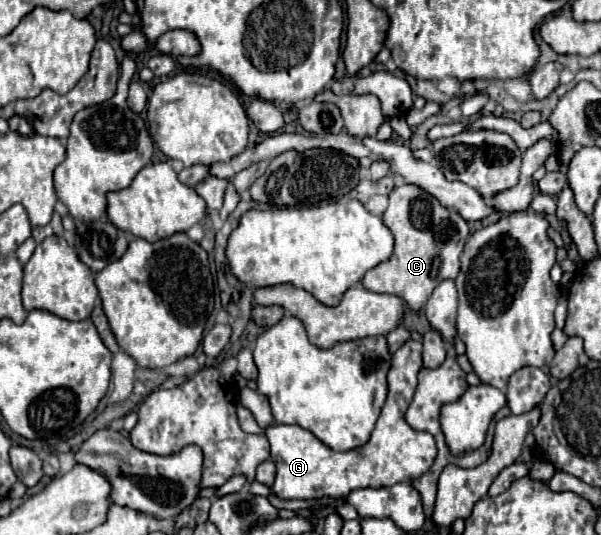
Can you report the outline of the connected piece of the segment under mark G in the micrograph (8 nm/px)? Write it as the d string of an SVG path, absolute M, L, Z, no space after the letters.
M406 340L404 346L392 356L392 366L388 370L388 398L378 416L376 428L370 440L362 448L352 448L346 452L336 452L322 444L312 432L302 426L272 424L264 430L270 442L272 456L276 464L276 482L272 486L274 494L282 500L294 498L340 498L348 496L358 488L382 488L394 486L398 482L410 482L430 470L436 458L436 442L432 434L418 432L408 426L404 412L412 400L416 388L416 376L422 368L422 342Z

